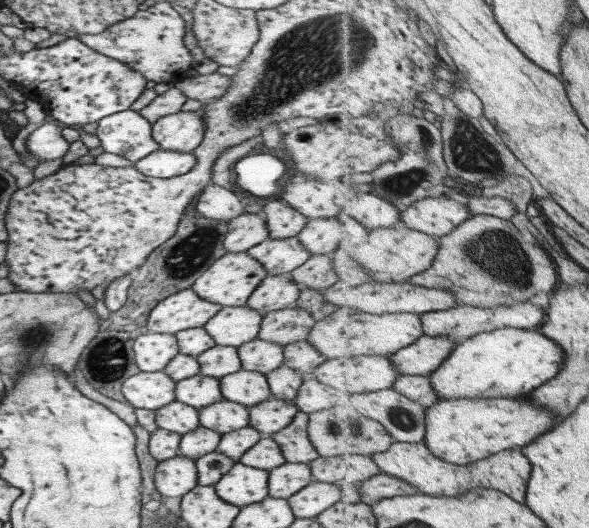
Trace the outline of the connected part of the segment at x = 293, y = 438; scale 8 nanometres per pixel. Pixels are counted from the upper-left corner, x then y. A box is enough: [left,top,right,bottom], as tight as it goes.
[270,412,318,463]

